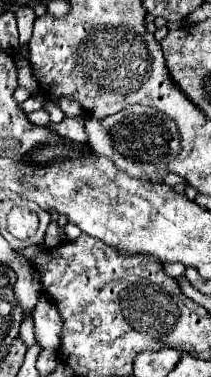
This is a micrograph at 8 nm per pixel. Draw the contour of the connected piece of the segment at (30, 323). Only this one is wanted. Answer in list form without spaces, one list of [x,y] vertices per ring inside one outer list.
[[[28,313],[28,317],[24,317],[22,329],[20,329],[20,337],[24,339],[24,343],[28,347],[36,343],[36,339],[34,339],[34,317],[32,317],[32,313]]]

